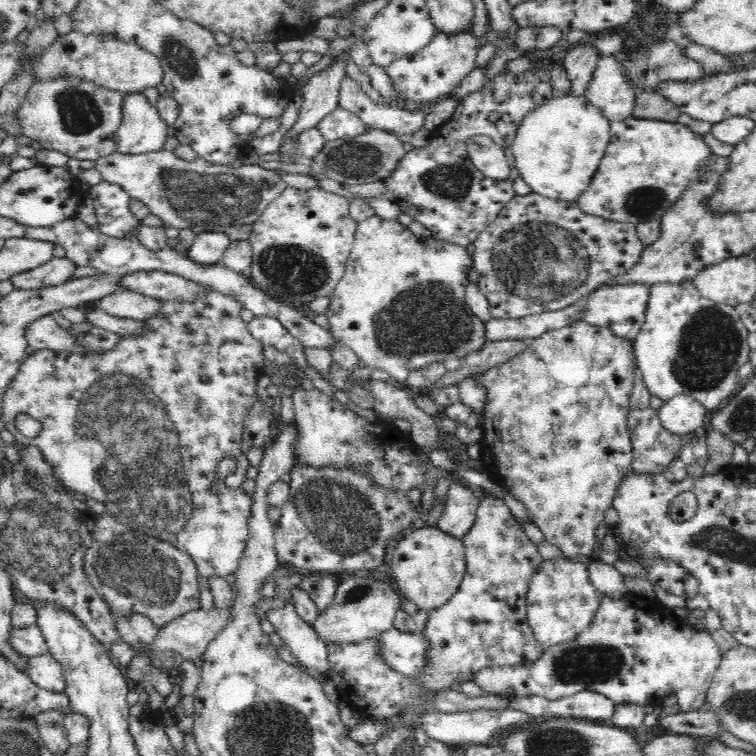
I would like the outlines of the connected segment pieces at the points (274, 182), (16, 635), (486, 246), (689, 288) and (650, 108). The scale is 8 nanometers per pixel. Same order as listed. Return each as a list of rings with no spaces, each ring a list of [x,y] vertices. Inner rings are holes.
[[[165,149],[150,150],[140,154],[124,154],[118,150],[95,160],[95,168],[103,176],[102,180],[120,185],[131,199],[144,203],[148,208],[148,214],[154,214],[162,222],[162,228],[174,228],[179,231],[190,228],[195,233],[203,233],[207,230],[225,233],[230,226],[251,225],[256,222],[256,218],[260,216],[260,212],[268,202],[276,198],[276,194],[287,186],[275,170],[267,170],[259,165],[243,164],[236,167],[231,163],[210,162],[198,156],[178,158],[173,151]]]
[[[37,622],[24,627],[10,628],[5,640],[8,641],[8,648],[12,649],[18,658],[26,659],[32,655],[49,652],[45,636]]]
[[[536,191],[524,196],[516,194],[479,236],[474,242],[472,262],[479,274],[478,286],[488,299],[488,316],[492,319],[522,318],[581,300],[592,293],[596,286],[632,266],[643,246],[634,223],[586,215],[576,208],[574,200],[550,198]]]
[[[693,281],[651,285],[645,323],[632,344],[632,351],[652,395],[664,400],[674,394],[691,394],[707,410],[721,409],[722,402],[730,400],[741,386],[738,371],[750,360],[751,350],[746,341],[749,332],[734,307],[702,296]]]
[[[639,90],[634,102],[633,116],[640,119],[673,122],[681,113],[678,108],[660,96]]]

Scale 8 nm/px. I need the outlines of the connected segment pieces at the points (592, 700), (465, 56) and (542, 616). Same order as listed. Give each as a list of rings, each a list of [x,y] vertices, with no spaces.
[[[582,690],[556,700],[550,700],[548,716],[610,720],[617,704],[607,696],[592,690]]]
[[[473,24],[461,28],[460,31],[434,31],[428,44],[414,54],[402,56],[392,60],[385,68],[394,79],[398,89],[406,95],[406,100],[417,102],[436,102],[448,95],[454,88],[460,86],[462,78],[470,74],[477,66],[476,58],[480,50],[480,38],[473,32]]]
[[[547,559],[527,594],[529,625],[546,649],[568,643],[592,624],[601,603],[599,596],[589,578],[587,565],[570,559]]]

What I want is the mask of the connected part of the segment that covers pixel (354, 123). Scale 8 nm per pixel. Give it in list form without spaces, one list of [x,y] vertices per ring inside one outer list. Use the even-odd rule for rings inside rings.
[[[337,107],[317,122],[316,128],[327,141],[351,139],[365,133],[365,124],[349,110]]]

